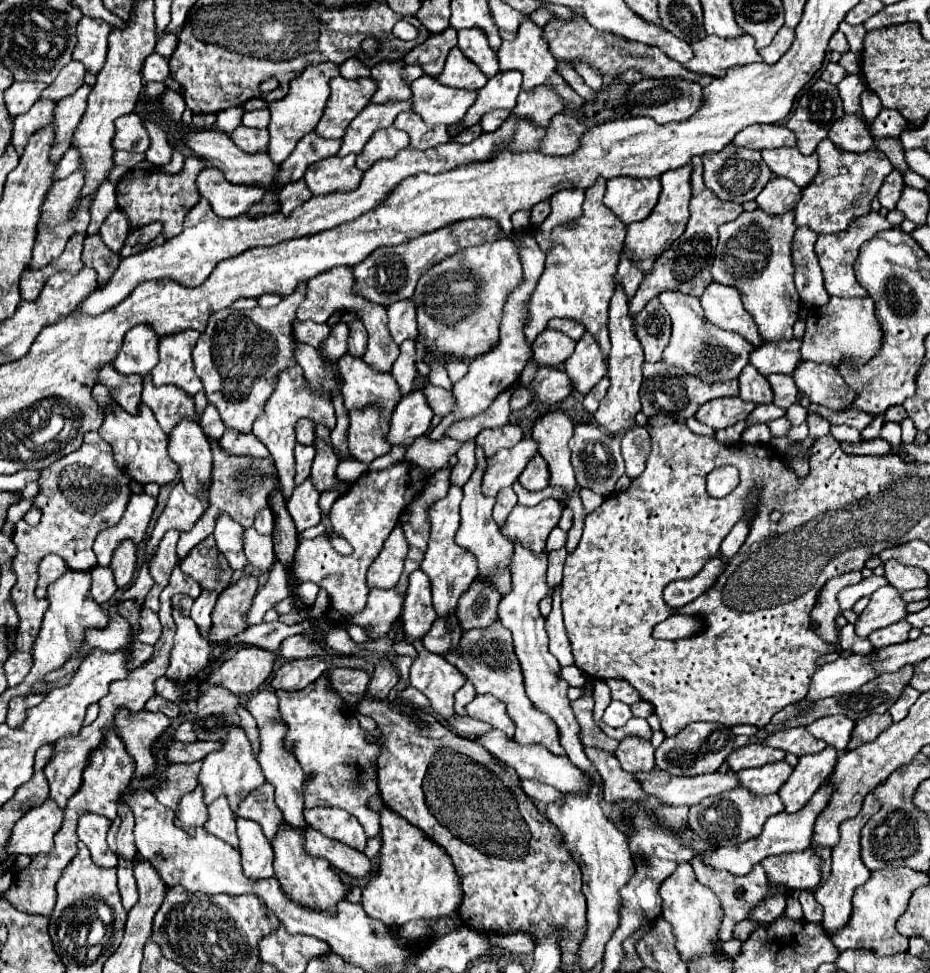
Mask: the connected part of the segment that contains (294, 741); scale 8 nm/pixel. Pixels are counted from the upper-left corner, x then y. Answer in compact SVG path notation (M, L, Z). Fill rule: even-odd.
M314 682L312 686L306 686L300 692L280 692L276 690L278 696L278 710L282 720L288 724L288 734L286 734L286 746L294 752L296 760L300 762L304 770L304 804L306 808L340 808L350 812L362 826L368 836L376 836L380 832L380 818L378 812L370 808L370 800L378 796L378 768L376 760L380 756L380 730L362 730L358 720L346 710L344 702L332 694L322 682ZM372 734L374 742L368 742L366 736Z

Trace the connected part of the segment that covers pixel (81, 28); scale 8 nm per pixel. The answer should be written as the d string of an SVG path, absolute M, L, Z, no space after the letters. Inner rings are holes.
M82 16L78 22L78 44L74 48L72 58L80 60L88 72L98 74L100 68L106 62L106 52L108 52L108 34L110 26L102 20Z

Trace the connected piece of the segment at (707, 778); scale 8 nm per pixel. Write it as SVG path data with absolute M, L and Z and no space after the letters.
M656 768L652 774L634 774L644 792L660 798L668 806L692 806L708 796L718 796L740 788L736 772L714 772L696 778L676 778Z

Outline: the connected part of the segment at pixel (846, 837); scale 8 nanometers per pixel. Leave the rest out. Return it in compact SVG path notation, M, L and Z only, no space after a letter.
M870 792L866 798L864 798L864 804L862 804L862 810L856 818L850 818L848 822L842 822L840 824L840 840L838 844L832 848L832 874L830 878L816 888L814 892L814 898L816 902L824 908L824 918L822 918L822 928L826 932L832 932L832 930L838 930L842 928L848 918L850 918L850 912L852 912L852 894L858 886L866 884L868 878L870 878L870 870L864 866L862 858L860 858L860 830L864 828L864 824L870 820L872 814L876 814L880 810L880 802L876 800L874 792Z

